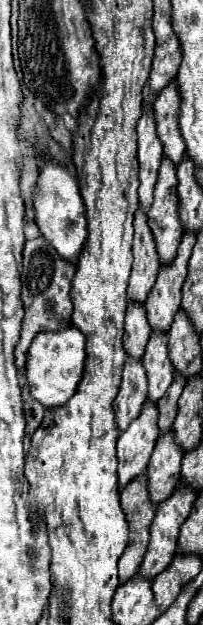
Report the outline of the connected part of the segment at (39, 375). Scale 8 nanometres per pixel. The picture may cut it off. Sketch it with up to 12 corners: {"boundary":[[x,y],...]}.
{"boundary":[[40,331],[28,349],[30,395],[64,405],[82,379],[86,337]]}

